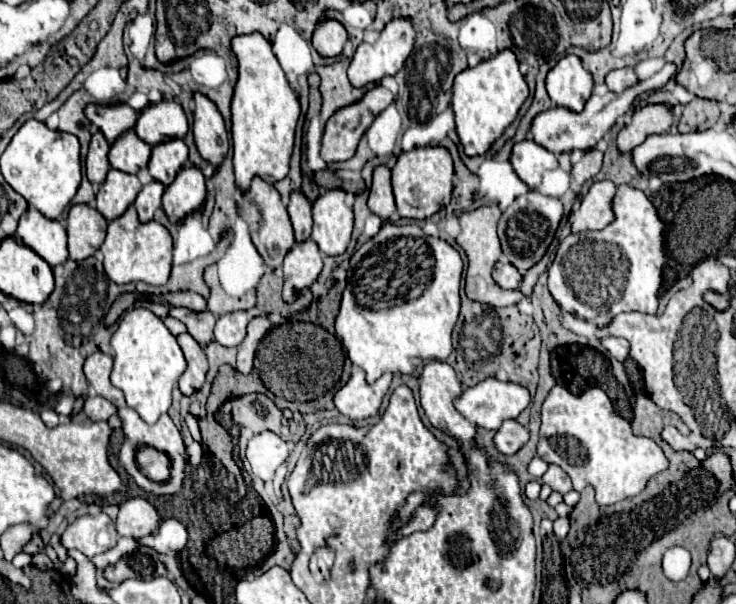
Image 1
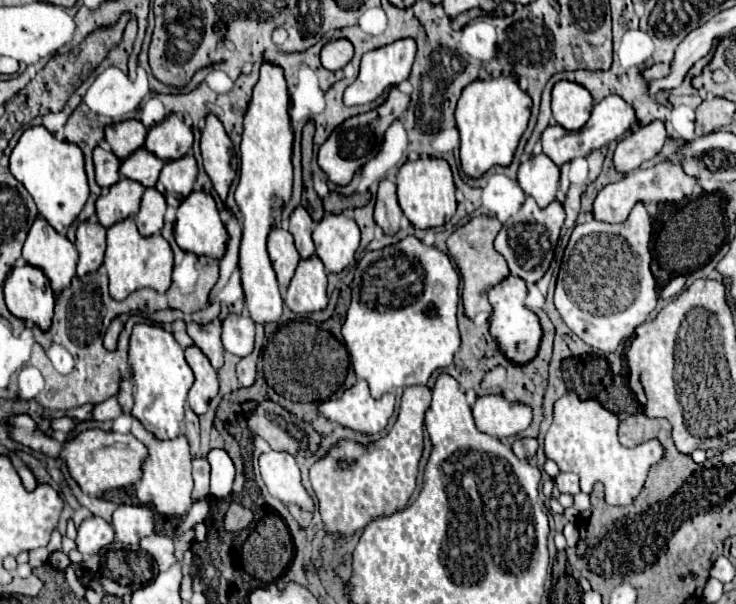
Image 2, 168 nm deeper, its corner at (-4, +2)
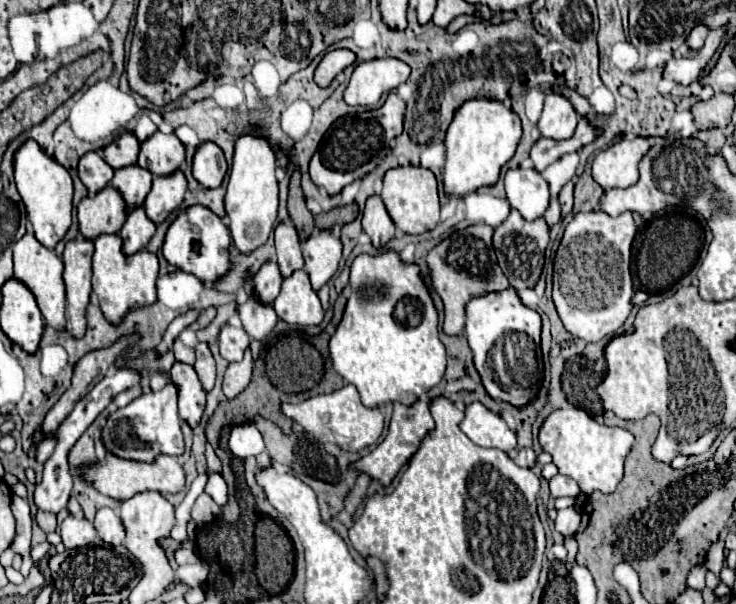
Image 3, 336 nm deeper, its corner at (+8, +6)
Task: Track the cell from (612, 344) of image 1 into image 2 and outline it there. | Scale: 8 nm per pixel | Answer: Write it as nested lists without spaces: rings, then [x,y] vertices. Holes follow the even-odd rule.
[[[636,204],[628,216],[626,222],[620,224],[608,224],[600,220],[588,220],[584,224],[578,224],[570,236],[570,242],[564,252],[564,262],[558,274],[556,282],[556,294],[554,304],[566,322],[566,326],[580,336],[588,346],[612,352],[618,348],[618,344],[624,338],[630,338],[634,334],[634,328],[640,326],[649,317],[658,302],[658,289],[656,280],[650,272],[650,236],[652,236],[652,224],[648,218],[648,212],[644,204]]]

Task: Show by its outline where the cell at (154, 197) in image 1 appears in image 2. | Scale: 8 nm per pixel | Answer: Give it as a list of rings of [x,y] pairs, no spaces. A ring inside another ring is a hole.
[[[148,188],[142,198],[140,212],[134,216],[140,236],[146,238],[152,234],[160,234],[160,230],[164,226],[166,208],[168,206],[164,204],[164,196],[160,196],[160,192],[156,192],[156,188]]]

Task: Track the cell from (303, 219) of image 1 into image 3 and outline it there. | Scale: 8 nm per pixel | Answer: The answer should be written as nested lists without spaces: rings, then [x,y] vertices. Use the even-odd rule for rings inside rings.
[[[290,220],[280,222],[274,228],[274,240],[276,240],[276,254],[282,276],[290,276],[294,270],[304,266],[304,258],[300,252],[300,238]]]

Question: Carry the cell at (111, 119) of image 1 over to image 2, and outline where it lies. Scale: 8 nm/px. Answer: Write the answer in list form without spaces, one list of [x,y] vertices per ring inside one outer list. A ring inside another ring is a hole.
[[[126,120],[106,128],[106,142],[110,144],[110,150],[114,156],[118,156],[120,160],[126,160],[138,148],[144,146],[146,134],[148,134],[148,128],[142,122]]]

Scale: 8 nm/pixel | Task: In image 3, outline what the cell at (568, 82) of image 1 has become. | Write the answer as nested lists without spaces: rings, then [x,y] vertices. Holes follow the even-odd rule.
[[[550,92],[546,96],[546,104],[538,120],[542,136],[554,140],[566,140],[574,134],[576,124],[578,124],[578,112],[570,104],[570,100],[558,92]]]

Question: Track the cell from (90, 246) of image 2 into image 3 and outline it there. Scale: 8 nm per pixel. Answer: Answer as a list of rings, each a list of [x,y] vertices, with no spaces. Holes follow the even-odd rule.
[[[74,238],[66,242],[64,250],[64,284],[66,284],[66,314],[68,330],[80,338],[86,330],[86,304],[90,298],[94,242],[88,238]]]

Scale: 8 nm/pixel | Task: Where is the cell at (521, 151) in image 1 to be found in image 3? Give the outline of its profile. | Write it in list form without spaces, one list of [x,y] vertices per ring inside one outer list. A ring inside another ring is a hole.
[[[534,168],[508,170],[504,186],[510,206],[516,208],[526,220],[536,220],[546,212],[550,200],[548,182]]]

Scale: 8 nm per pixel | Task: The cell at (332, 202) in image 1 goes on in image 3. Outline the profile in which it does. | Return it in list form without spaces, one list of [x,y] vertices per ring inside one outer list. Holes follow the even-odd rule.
[[[318,230],[304,240],[302,254],[306,260],[312,288],[318,290],[338,270],[342,258],[342,240],[332,230]]]

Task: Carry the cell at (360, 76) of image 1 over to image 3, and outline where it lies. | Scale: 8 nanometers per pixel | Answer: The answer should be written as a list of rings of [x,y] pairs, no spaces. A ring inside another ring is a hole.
[[[372,58],[356,64],[344,90],[344,102],[350,106],[374,106],[382,94],[398,88],[410,76],[408,64],[396,58]]]

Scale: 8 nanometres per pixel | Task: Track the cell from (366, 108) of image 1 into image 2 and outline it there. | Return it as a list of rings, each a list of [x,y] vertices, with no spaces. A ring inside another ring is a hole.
[[[392,88],[388,94],[388,100],[382,106],[378,106],[376,110],[370,110],[366,114],[352,116],[352,120],[346,120],[344,124],[340,124],[340,128],[336,128],[336,132],[332,132],[332,136],[320,146],[320,152],[318,152],[318,164],[324,170],[324,174],[328,176],[328,180],[332,180],[338,186],[350,184],[352,176],[358,170],[362,170],[378,154],[378,148],[384,140],[388,126],[394,120],[398,120],[402,116],[402,112],[406,112],[408,106],[410,106],[410,96],[400,92],[398,88]]]

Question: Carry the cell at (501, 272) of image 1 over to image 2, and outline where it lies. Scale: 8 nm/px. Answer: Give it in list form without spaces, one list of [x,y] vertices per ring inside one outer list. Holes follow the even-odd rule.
[[[508,276],[508,280],[502,280],[496,288],[492,288],[488,292],[488,302],[492,306],[490,336],[494,338],[494,342],[500,348],[500,352],[514,366],[526,366],[528,362],[532,362],[536,358],[536,354],[538,354],[540,340],[542,340],[540,318],[532,310],[526,308],[526,304],[524,304],[526,294],[528,294],[528,288],[526,288],[524,280],[520,280],[516,276]]]

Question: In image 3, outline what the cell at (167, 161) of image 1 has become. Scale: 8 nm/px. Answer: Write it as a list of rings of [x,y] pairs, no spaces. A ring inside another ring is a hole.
[[[180,170],[172,172],[172,176],[156,176],[152,180],[152,190],[144,200],[148,218],[152,222],[162,222],[172,210],[176,210],[182,204],[186,190],[188,184]]]

